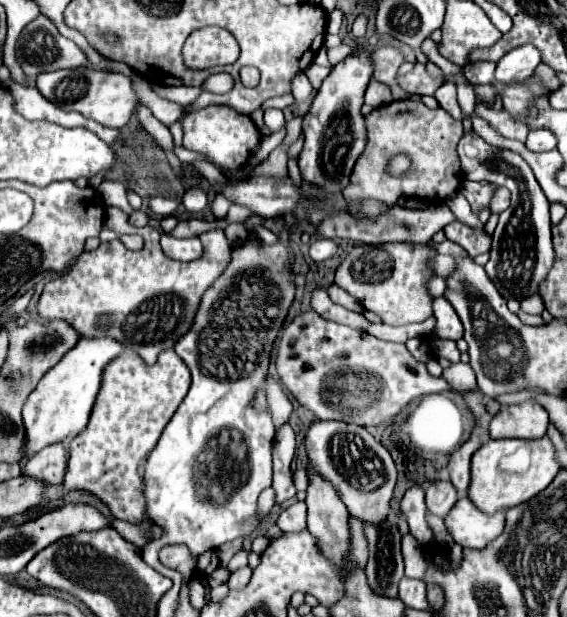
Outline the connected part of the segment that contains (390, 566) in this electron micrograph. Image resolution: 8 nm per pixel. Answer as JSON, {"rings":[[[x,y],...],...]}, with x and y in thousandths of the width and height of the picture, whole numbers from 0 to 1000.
{"rings":[[[686,835],[672,851],[651,851],[647,844],[637,844],[637,851],[651,890],[647,942],[661,961],[700,968],[700,945],[711,935],[711,900],[697,838]]]}

